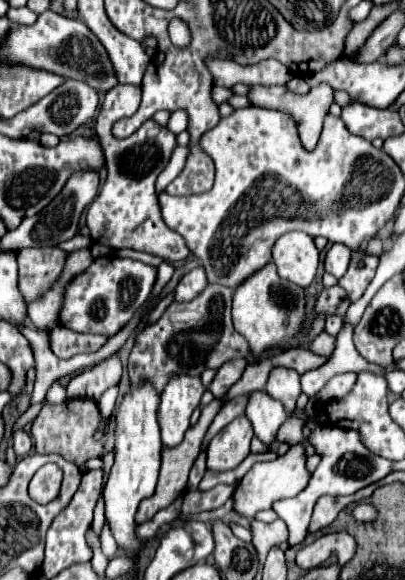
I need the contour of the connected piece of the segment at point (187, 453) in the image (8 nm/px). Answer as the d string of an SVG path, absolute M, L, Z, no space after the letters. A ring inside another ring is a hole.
M220 399L212 401L210 404L202 408L201 416L198 419L198 423L194 426L189 427L185 433L184 441L178 445L178 447L172 447L172 449L162 449L161 453L161 468L160 468L160 479L158 479L158 487L156 487L156 493L148 499L144 499L140 503L140 509L138 509L138 523L144 523L148 519L154 517L154 513L158 509L164 509L168 507L180 493L186 491L186 481L188 481L188 471L202 447L202 439L206 435L206 429L210 427L216 413L220 411Z

